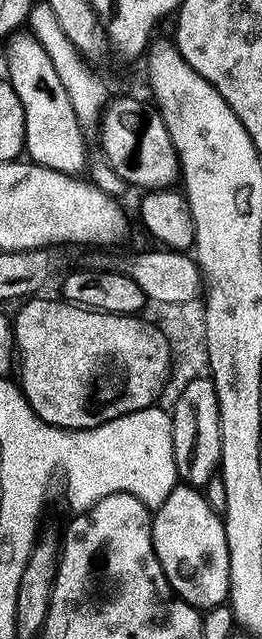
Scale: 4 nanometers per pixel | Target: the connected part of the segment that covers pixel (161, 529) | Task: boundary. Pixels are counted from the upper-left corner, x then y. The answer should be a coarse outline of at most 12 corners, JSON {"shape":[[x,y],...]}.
{"shape":[[176,485],[152,515],[172,590],[198,610],[228,594],[222,517]]}

